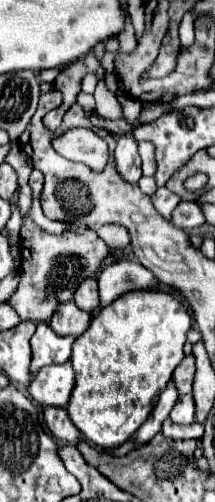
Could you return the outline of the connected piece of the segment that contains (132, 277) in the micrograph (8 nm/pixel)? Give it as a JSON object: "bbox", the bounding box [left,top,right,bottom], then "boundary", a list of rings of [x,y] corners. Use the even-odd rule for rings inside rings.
{"bbox":[93,261,157,315],"boundary":[[[119,261],[103,269],[99,275],[99,297],[101,305],[93,311],[93,315],[101,309],[107,307],[113,299],[127,291],[135,289],[149,289],[157,287],[157,277],[149,273],[141,263],[137,261]]]}

